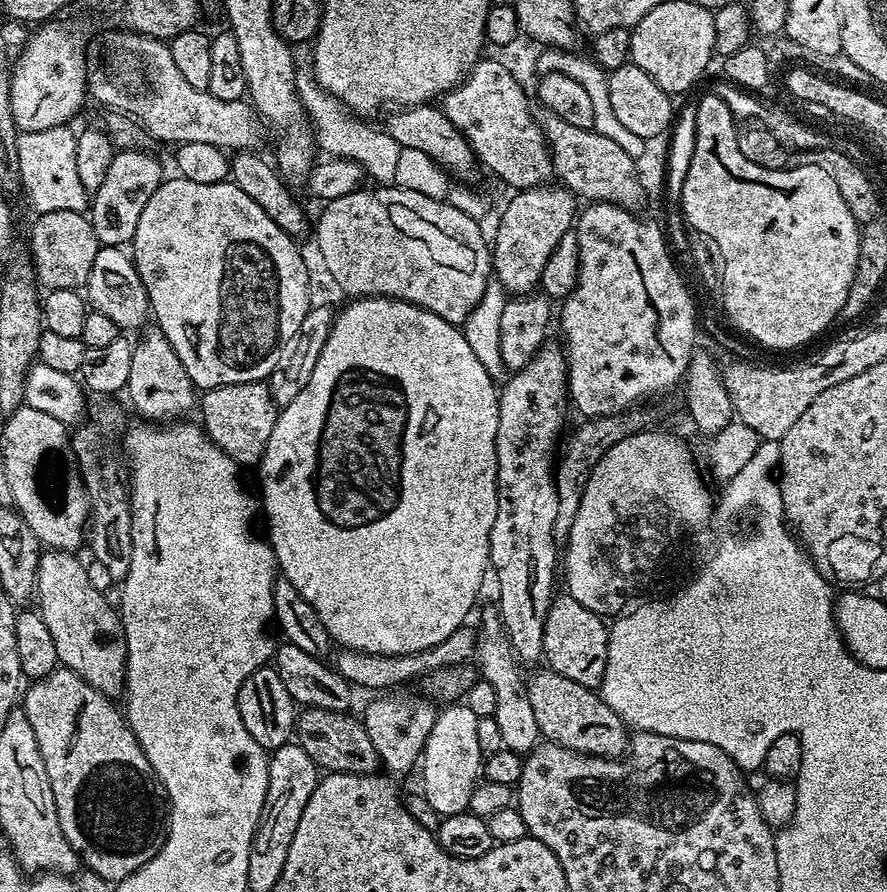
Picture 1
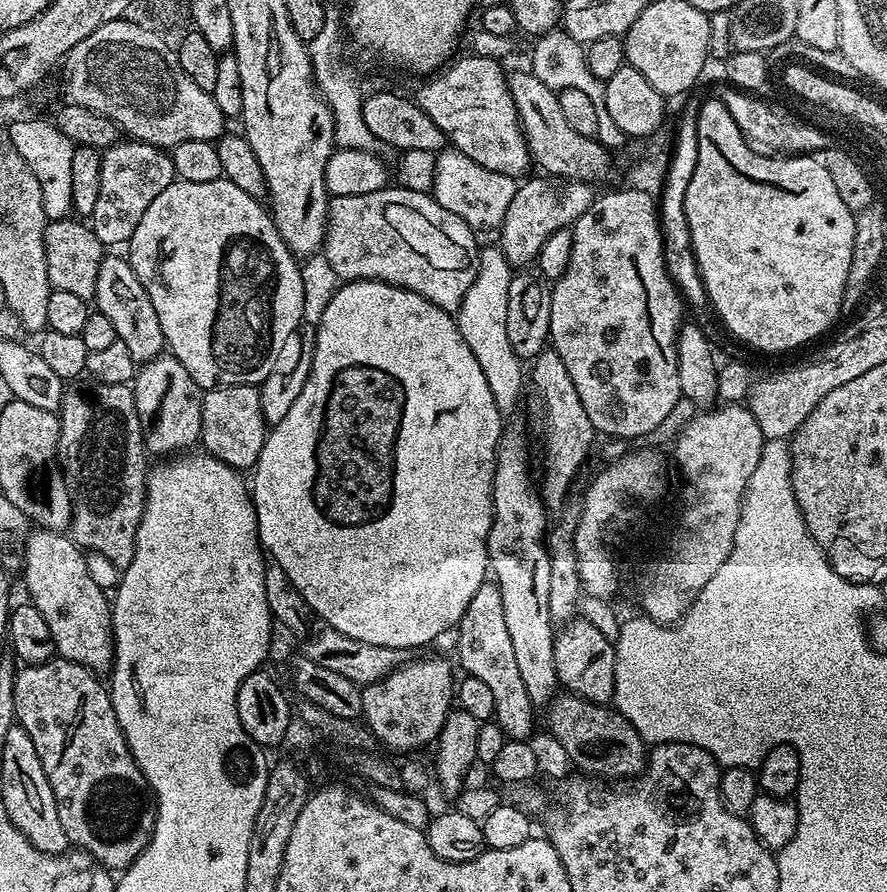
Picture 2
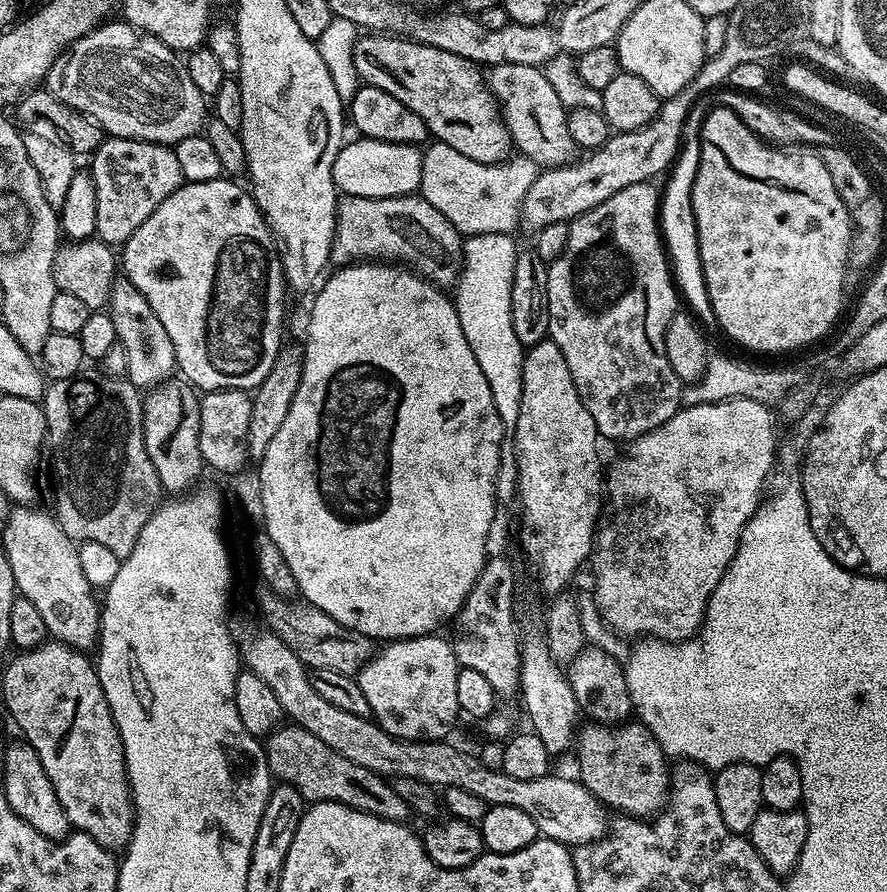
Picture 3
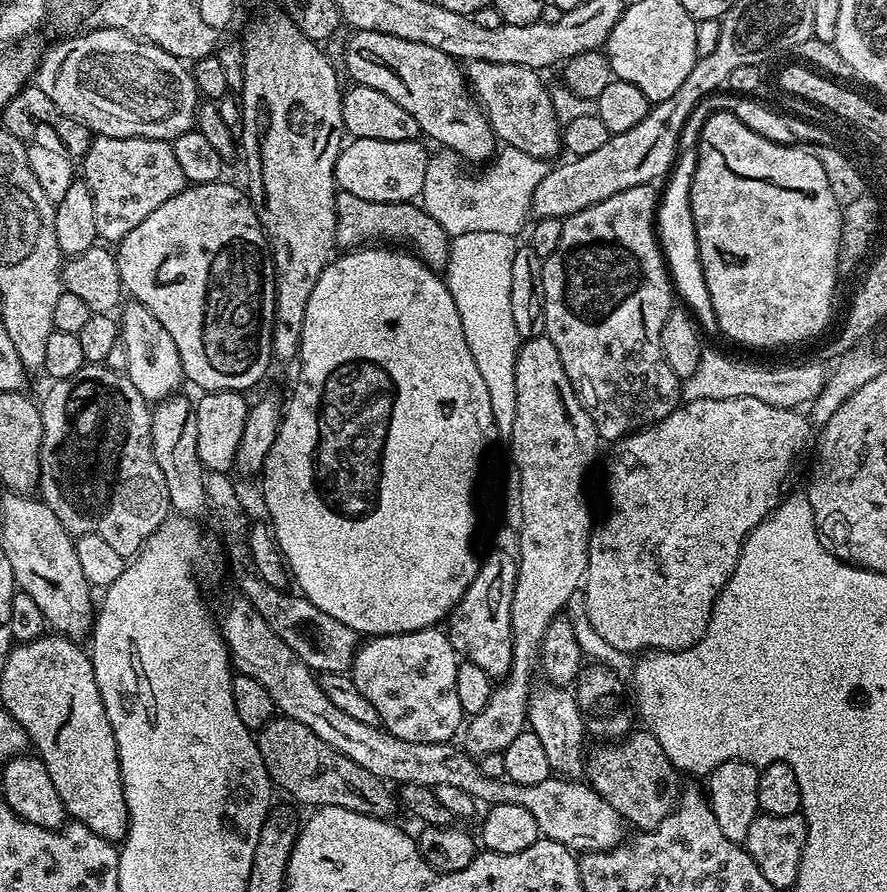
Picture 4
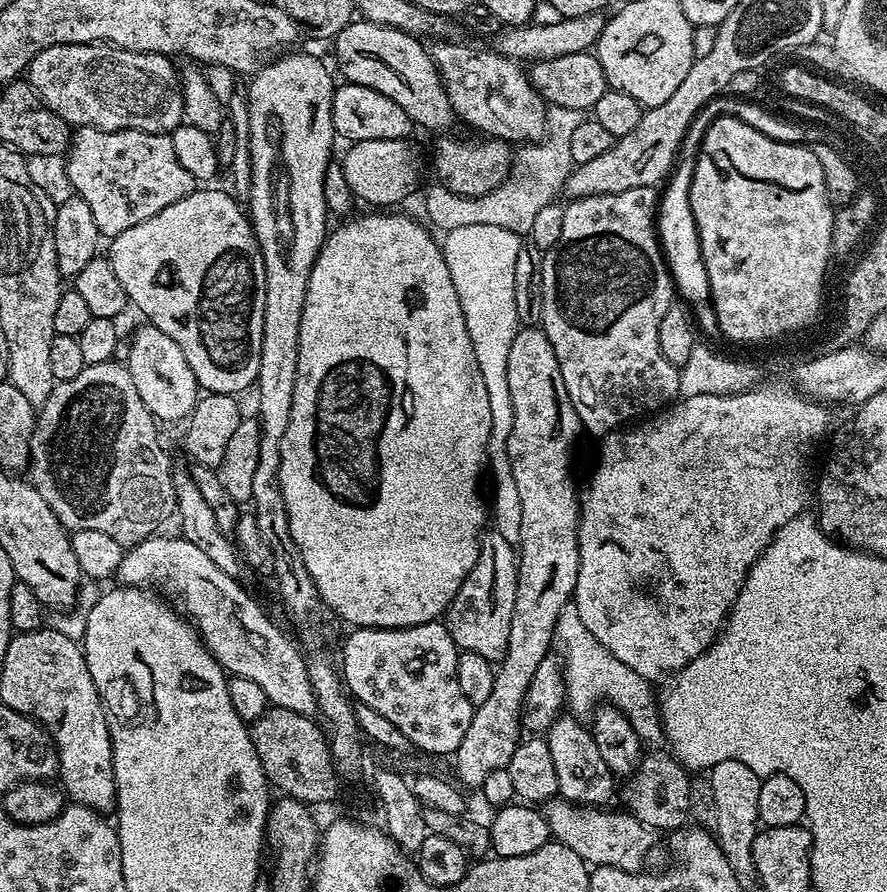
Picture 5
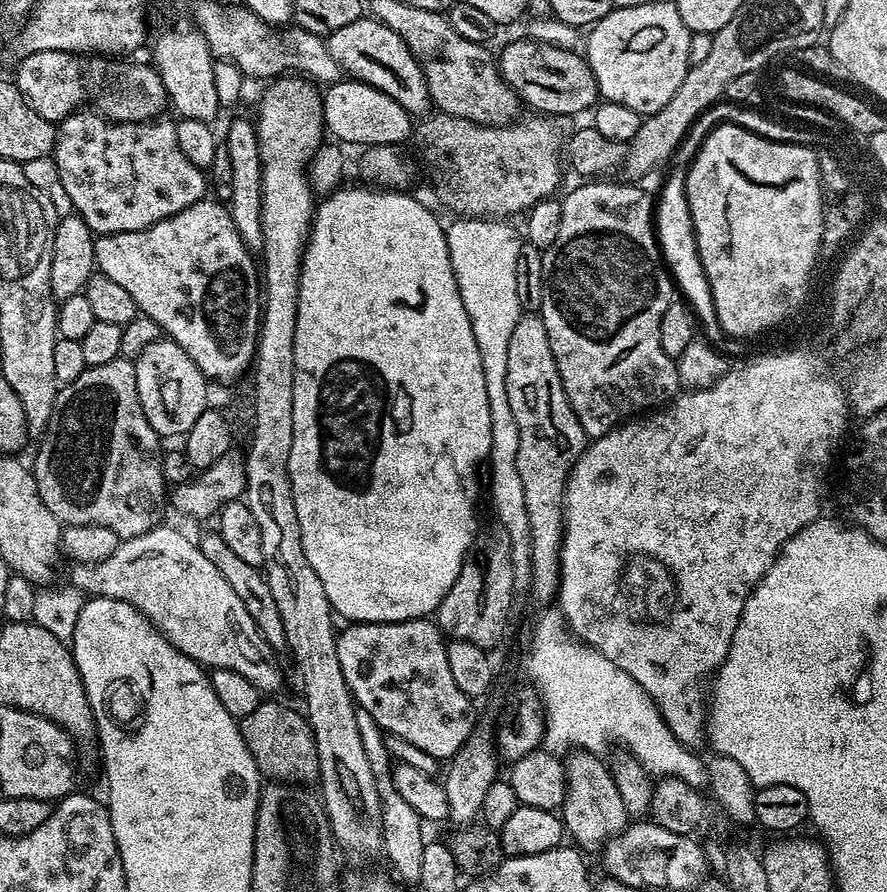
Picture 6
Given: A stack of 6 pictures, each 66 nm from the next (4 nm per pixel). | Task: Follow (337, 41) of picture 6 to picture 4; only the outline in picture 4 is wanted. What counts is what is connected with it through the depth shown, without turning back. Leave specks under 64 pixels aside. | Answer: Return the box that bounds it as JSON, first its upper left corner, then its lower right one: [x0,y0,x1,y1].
[344,31,498,161]

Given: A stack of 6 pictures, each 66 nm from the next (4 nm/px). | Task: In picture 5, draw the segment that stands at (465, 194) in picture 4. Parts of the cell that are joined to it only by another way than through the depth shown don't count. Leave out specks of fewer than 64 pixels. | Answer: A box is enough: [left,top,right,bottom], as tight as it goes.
[426,107,585,236]

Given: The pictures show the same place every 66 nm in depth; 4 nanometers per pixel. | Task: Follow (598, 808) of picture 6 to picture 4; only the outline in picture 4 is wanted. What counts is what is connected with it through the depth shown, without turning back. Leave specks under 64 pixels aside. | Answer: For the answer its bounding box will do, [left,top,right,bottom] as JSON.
[527,683,586,778]

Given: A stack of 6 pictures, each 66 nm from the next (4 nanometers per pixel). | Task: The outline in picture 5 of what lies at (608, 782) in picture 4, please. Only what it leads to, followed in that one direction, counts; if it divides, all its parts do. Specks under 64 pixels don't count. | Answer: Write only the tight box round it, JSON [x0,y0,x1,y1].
[624,752,692,834]

